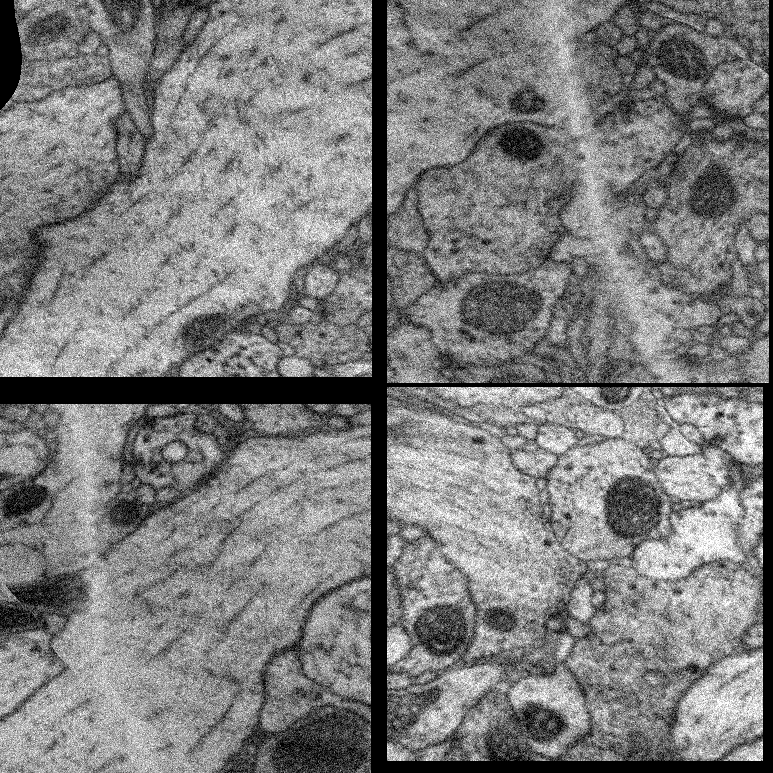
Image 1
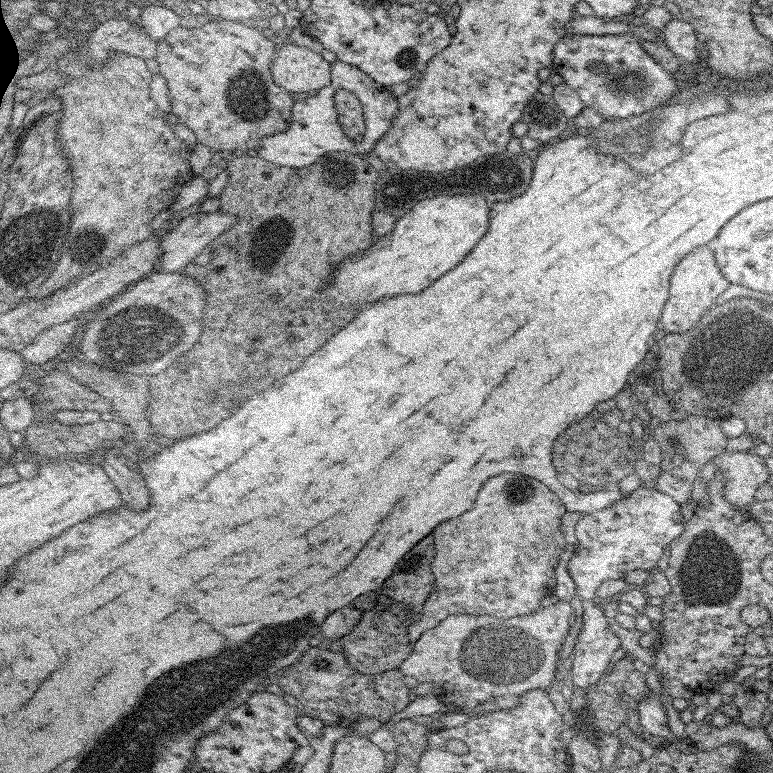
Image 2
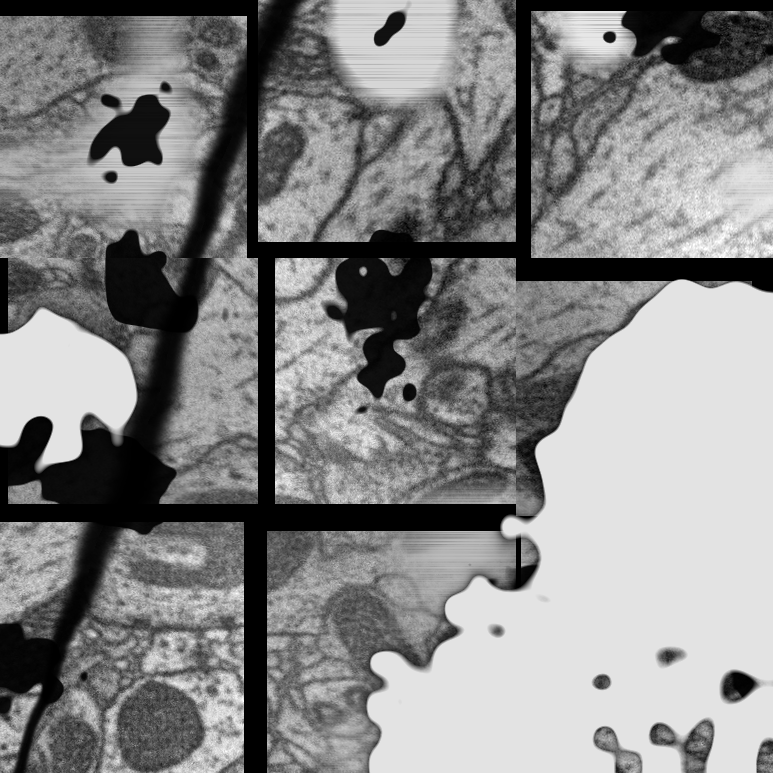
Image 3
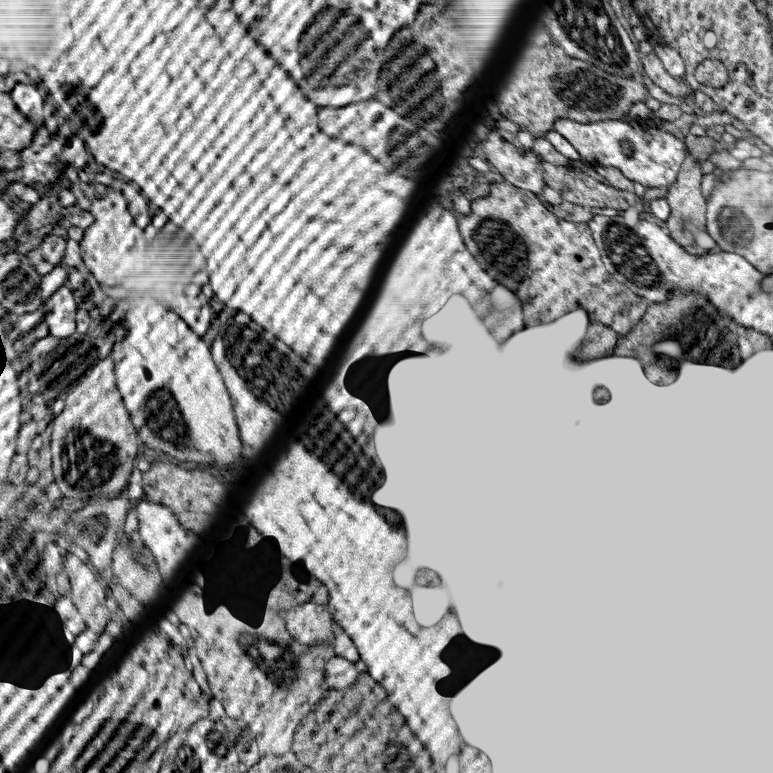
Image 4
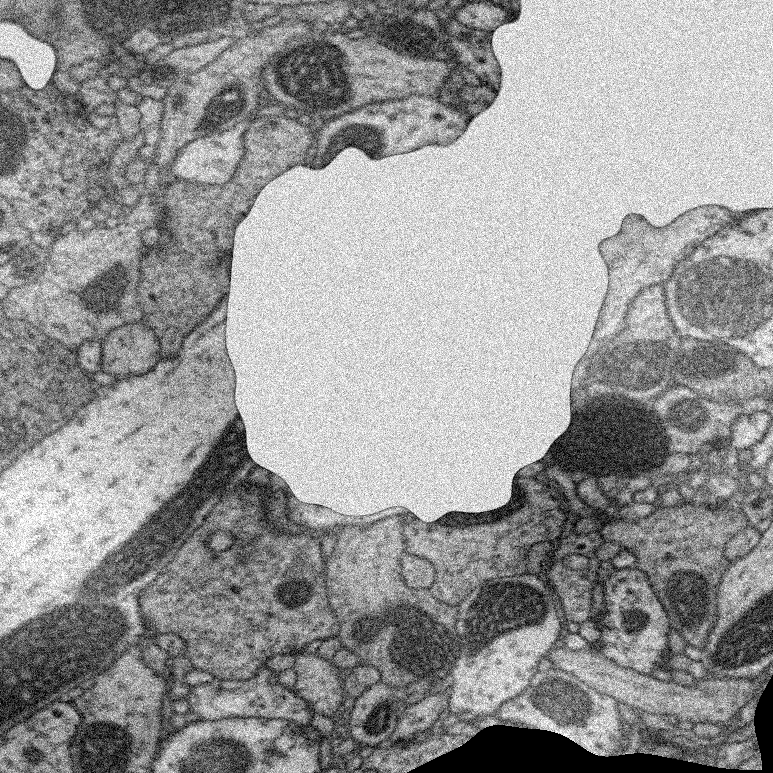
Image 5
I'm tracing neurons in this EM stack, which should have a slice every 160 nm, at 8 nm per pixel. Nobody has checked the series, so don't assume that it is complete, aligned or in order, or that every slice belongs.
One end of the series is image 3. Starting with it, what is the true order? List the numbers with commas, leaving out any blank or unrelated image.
3, 5, 4, 1, 2

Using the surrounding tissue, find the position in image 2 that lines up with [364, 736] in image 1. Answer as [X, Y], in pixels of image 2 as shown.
[768, 342]

